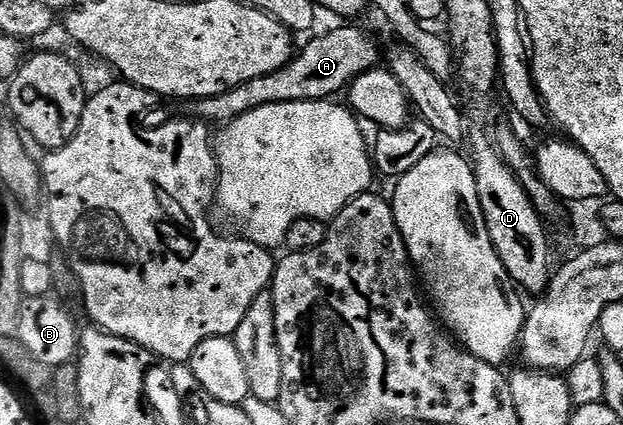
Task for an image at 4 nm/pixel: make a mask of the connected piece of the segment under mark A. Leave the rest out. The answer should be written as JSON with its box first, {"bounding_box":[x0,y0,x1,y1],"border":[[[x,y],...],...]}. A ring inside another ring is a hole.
{"bounding_box":[196,26,383,126],"border":[[[342,26],[339,30],[332,30],[331,33],[322,31],[316,36],[312,37],[314,40],[302,52],[300,49],[293,59],[279,70],[271,74],[259,74],[259,78],[251,78],[251,82],[243,82],[223,94],[196,101],[196,115],[206,122],[224,126],[237,116],[259,110],[259,106],[327,100],[336,97],[336,92],[344,93],[353,81],[372,72],[382,63],[383,48],[381,52],[380,46],[361,28]]]}

